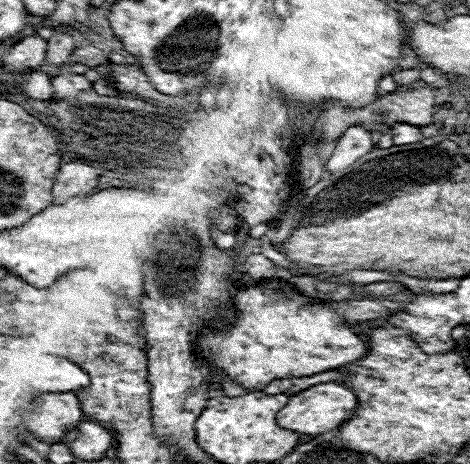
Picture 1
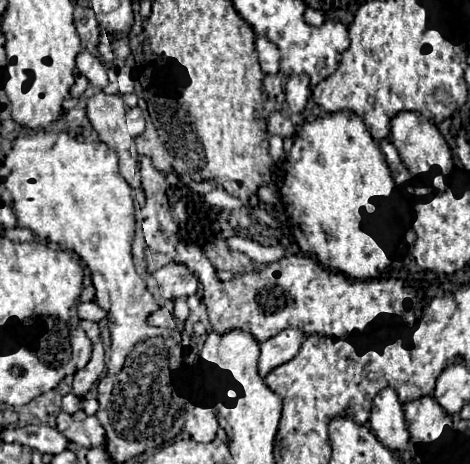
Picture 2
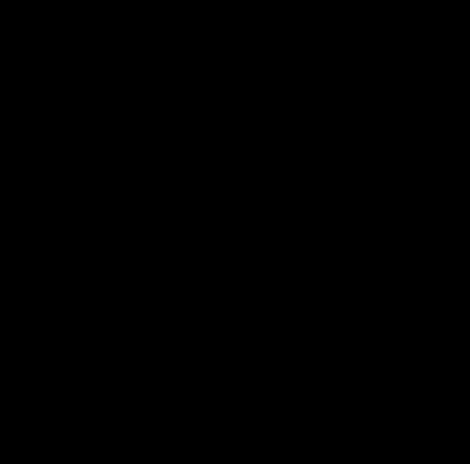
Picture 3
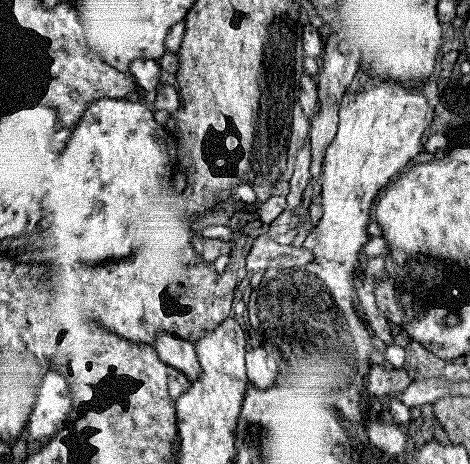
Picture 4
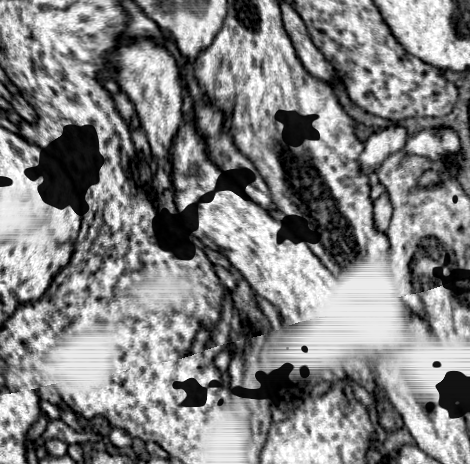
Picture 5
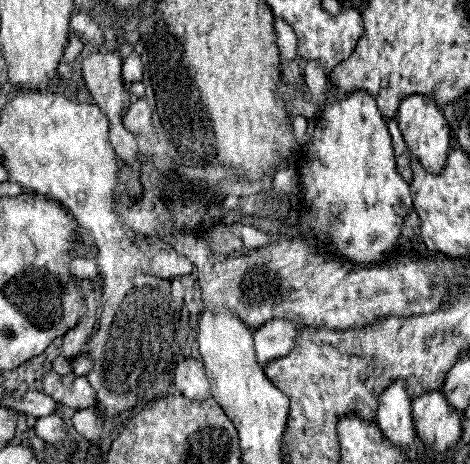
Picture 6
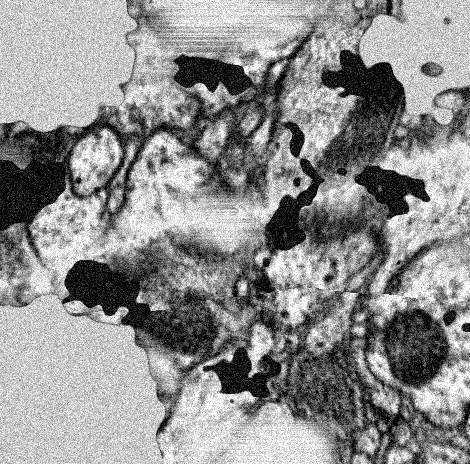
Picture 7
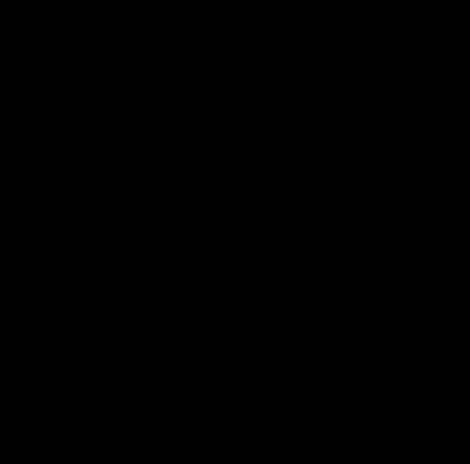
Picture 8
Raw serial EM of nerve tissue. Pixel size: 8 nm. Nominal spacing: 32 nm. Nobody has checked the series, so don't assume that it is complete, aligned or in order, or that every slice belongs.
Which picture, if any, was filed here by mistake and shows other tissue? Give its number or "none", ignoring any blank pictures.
5

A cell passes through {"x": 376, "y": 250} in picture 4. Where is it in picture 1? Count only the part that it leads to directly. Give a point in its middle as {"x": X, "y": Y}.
{"x": 206, "y": 99}

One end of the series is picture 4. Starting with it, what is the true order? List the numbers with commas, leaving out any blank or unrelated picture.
4, 2, 6, 1, 7

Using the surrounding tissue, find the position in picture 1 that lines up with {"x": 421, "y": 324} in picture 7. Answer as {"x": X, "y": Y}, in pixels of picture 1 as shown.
{"x": 210, "y": 33}

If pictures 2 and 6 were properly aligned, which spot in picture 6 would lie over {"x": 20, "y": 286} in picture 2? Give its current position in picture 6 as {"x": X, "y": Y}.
{"x": 8, "y": 240}

